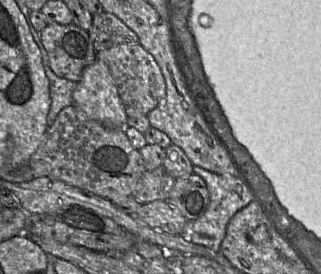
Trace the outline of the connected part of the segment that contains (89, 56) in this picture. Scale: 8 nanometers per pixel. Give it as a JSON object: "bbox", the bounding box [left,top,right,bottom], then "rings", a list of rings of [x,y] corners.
{"bbox":[39,23,96,82],"rings":[[[74,23],[47,24],[39,33],[49,65],[60,78],[79,82],[84,69],[96,60],[89,32]]]}

